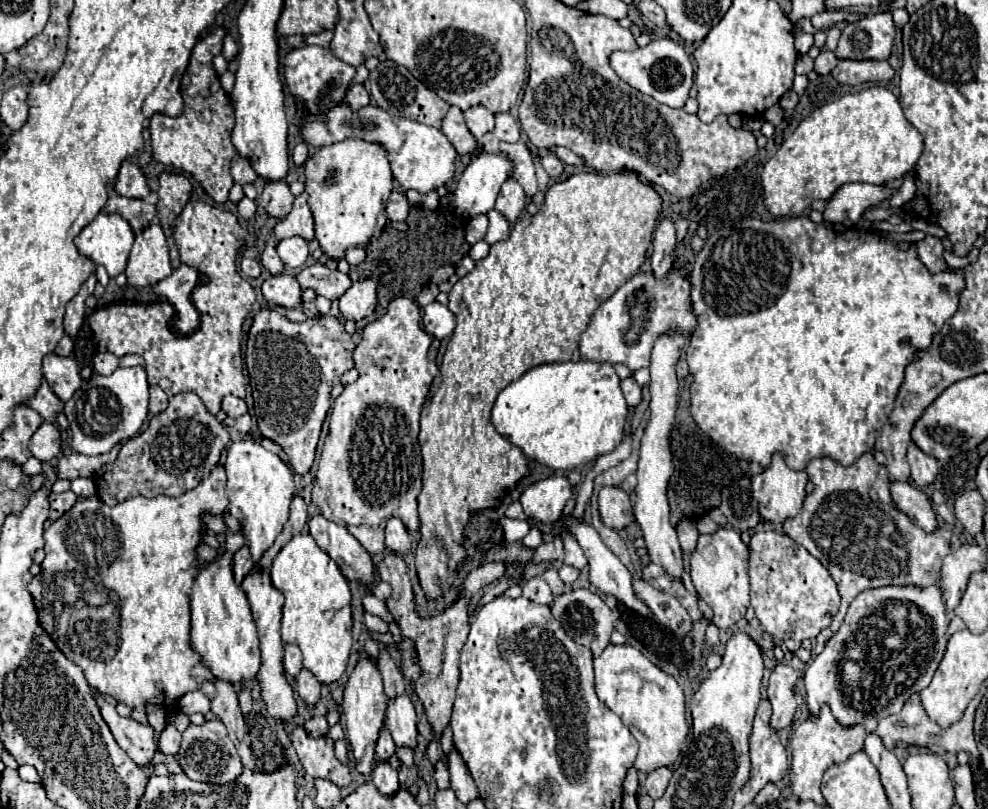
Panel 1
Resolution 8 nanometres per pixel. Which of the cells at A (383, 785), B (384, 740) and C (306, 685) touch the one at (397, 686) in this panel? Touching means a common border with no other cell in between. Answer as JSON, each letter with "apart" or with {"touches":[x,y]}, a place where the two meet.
{"A":"apart","B":"apart","C":"apart"}

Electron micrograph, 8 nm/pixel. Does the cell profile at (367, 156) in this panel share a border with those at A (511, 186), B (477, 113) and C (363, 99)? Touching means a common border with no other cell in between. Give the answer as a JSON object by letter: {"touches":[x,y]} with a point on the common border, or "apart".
{"A":"apart","B":"apart","C":"apart"}

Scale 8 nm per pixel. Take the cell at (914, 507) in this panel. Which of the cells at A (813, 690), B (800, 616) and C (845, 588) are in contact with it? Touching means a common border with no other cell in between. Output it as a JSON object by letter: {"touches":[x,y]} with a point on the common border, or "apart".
{"A":"apart","B":"apart","C":{"touches":[907,514]}}

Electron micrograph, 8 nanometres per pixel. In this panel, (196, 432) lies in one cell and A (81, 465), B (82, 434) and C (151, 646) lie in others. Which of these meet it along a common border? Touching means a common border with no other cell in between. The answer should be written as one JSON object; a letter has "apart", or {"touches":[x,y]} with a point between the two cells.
{"A":{"touches":[107,463]},"B":{"touches":[131,437]},"C":{"touches":[157,495]}}

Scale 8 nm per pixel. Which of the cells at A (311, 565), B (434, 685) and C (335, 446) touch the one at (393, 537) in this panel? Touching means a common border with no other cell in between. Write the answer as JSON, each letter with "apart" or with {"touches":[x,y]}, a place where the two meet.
{"A":"apart","B":{"touches":[397,554]},"C":{"touches":[403,524]}}

